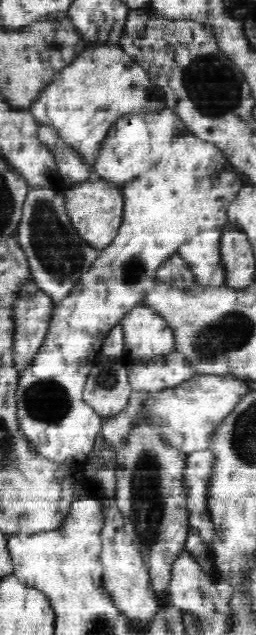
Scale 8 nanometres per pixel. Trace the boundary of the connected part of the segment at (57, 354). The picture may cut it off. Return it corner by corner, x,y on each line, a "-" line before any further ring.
183,135
180,137
180,147
176,147
172,151
172,155
169,155
168,163
166,165
160,165
158,169
150,168
143,173
142,176
136,178
131,184
128,184
122,188
124,193
125,211
124,211
124,221
118,234
112,240
112,243
108,247
100,250
96,262
88,269
88,272
80,278
74,289
60,300
57,304
54,304
54,309
49,321
49,327
40,349
36,351
36,355
32,358
30,365
20,372
19,386
16,392
17,401
17,420
18,429
22,432
24,439
28,440
28,444
32,446
32,452
38,457
42,457
44,460
48,460
56,465
63,465
63,467
70,467
74,465
76,461
84,461
84,457
92,451
92,445
96,441
96,435
98,431
102,428
103,417
83,398
83,387
86,383
88,373
94,365
94,359
96,355
101,353
101,348
104,346
105,340
108,335
112,332
112,329
116,328
116,325
120,324
123,317
133,308
140,305
142,301
142,295
144,291
152,285
152,283
157,279
155,273
159,269
159,266
172,255
175,255
182,243
189,240
190,238
197,235
202,229
213,229
217,226
226,226
228,222
227,210
228,205
234,200
234,195
240,191
240,183
238,183
238,177
236,177
236,172
232,171
232,165
228,163
227,157
222,153
222,150
212,149
206,141
202,139
196,139
193,135

